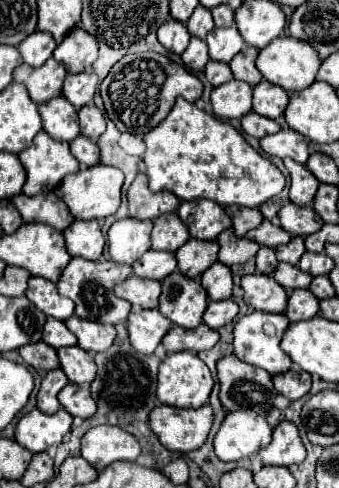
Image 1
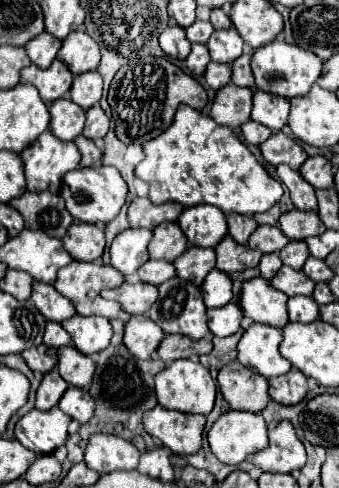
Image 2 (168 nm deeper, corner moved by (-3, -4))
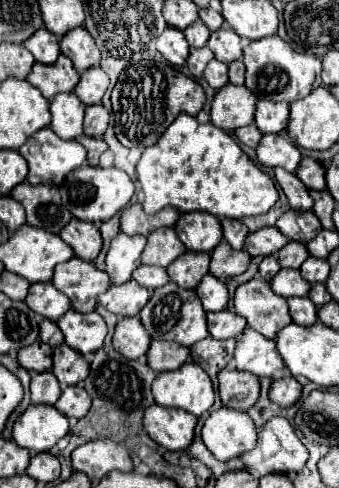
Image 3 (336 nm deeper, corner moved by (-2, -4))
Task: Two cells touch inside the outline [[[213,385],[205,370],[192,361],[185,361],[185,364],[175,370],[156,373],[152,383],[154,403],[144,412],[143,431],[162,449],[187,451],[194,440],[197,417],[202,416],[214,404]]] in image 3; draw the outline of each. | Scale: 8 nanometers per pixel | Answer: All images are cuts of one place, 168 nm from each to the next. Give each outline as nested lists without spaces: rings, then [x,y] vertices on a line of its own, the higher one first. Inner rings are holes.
[[[185,361],[180,368],[156,373],[152,383],[154,403],[168,408],[182,408],[199,417],[214,404],[213,385],[199,364]]]
[[[153,403],[144,412],[143,431],[167,451],[187,451],[195,436],[198,418],[182,408]]]

